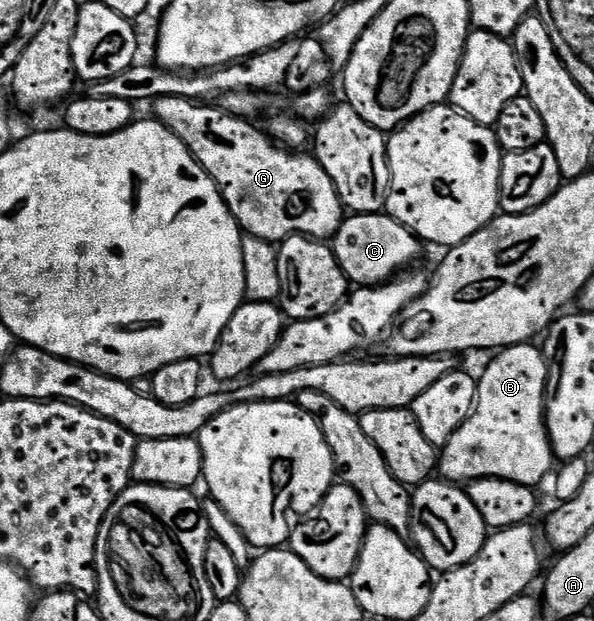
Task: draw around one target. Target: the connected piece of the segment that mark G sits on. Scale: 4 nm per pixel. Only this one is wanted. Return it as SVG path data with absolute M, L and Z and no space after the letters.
M168 96L152 101L151 108L155 119L175 133L179 142L183 142L183 146L191 150L199 166L207 170L242 233L270 242L280 242L292 236L309 236L312 240L325 242L340 230L347 209L335 190L335 182L331 182L327 170L323 170L316 155L301 156L305 154L278 146L262 129L261 133L253 125L256 123L244 116L232 116L220 106L206 106L196 100Z

